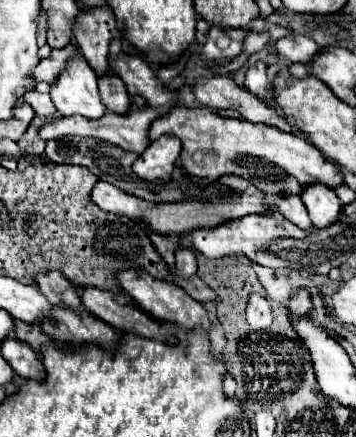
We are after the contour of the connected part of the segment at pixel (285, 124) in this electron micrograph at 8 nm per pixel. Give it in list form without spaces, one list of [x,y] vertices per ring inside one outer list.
[[[216,75],[210,79],[204,79],[200,85],[194,87],[196,99],[212,109],[238,109],[242,117],[250,123],[264,123],[270,127],[276,127],[280,131],[294,133],[294,125],[278,115],[278,111],[272,105],[266,105],[262,99],[256,99],[252,93],[236,85],[226,75]]]

